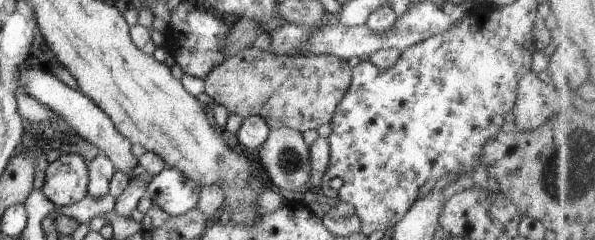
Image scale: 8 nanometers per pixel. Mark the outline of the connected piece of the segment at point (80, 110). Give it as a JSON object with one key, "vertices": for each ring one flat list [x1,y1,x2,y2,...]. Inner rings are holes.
{"vertices":[[26,63,26,66,21,69,19,77,21,77,19,86,24,93,48,107,56,115,56,118,63,117,65,123,69,127,73,127,73,131,79,137,97,146,100,153,113,163,115,170,125,173,125,176,131,180,133,173,139,168,138,159,131,151,132,144,119,134,111,119,91,99,88,99,83,93,79,93,77,89,67,87,65,83,56,79,51,73,43,71,35,65,29,67]]}

